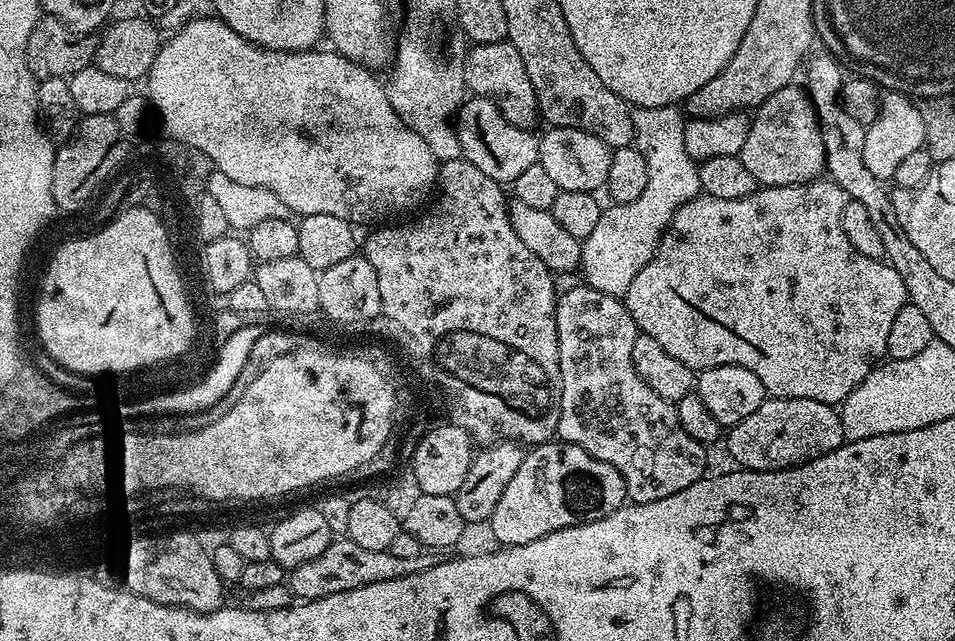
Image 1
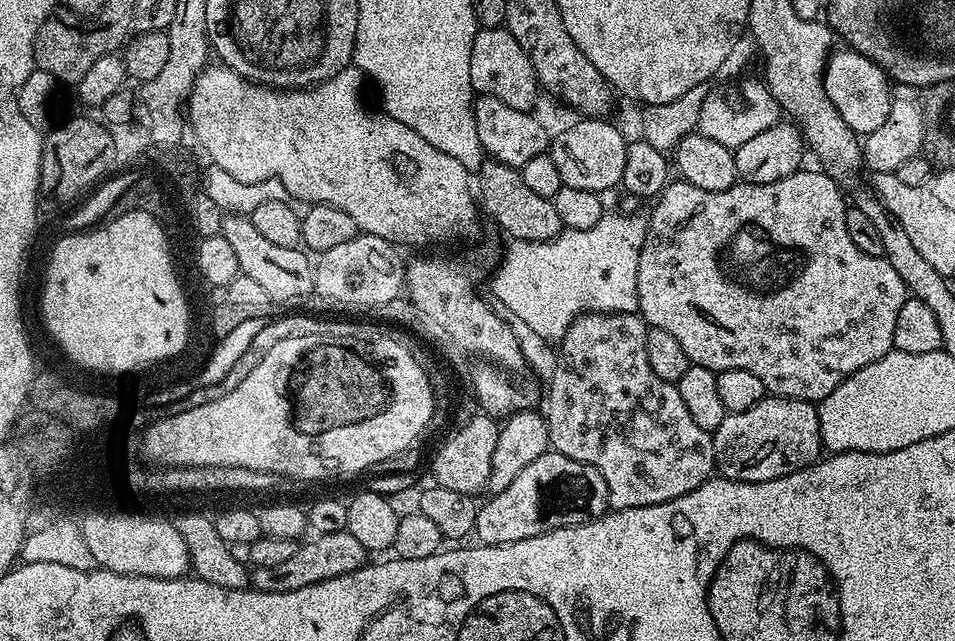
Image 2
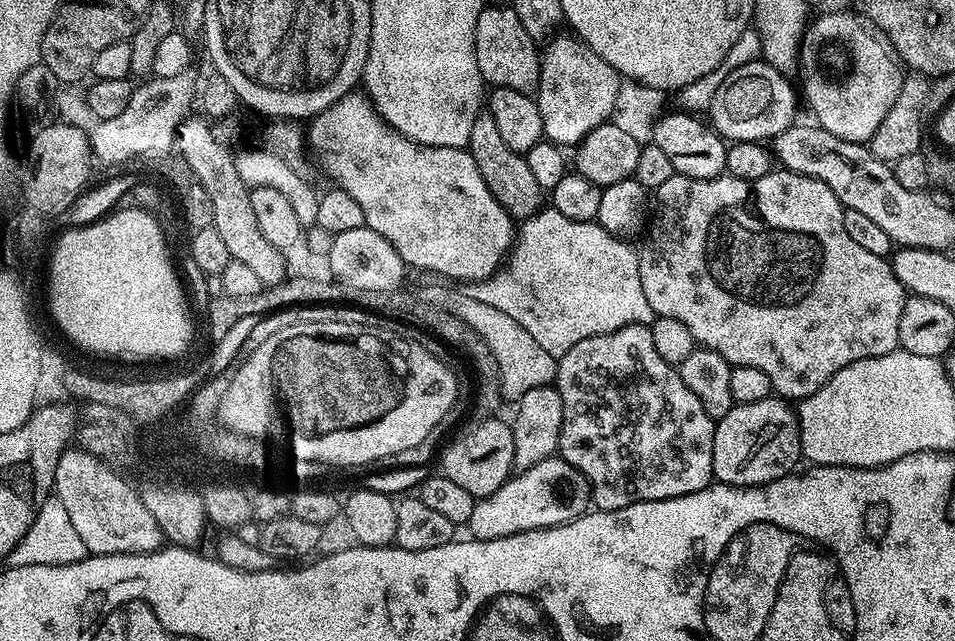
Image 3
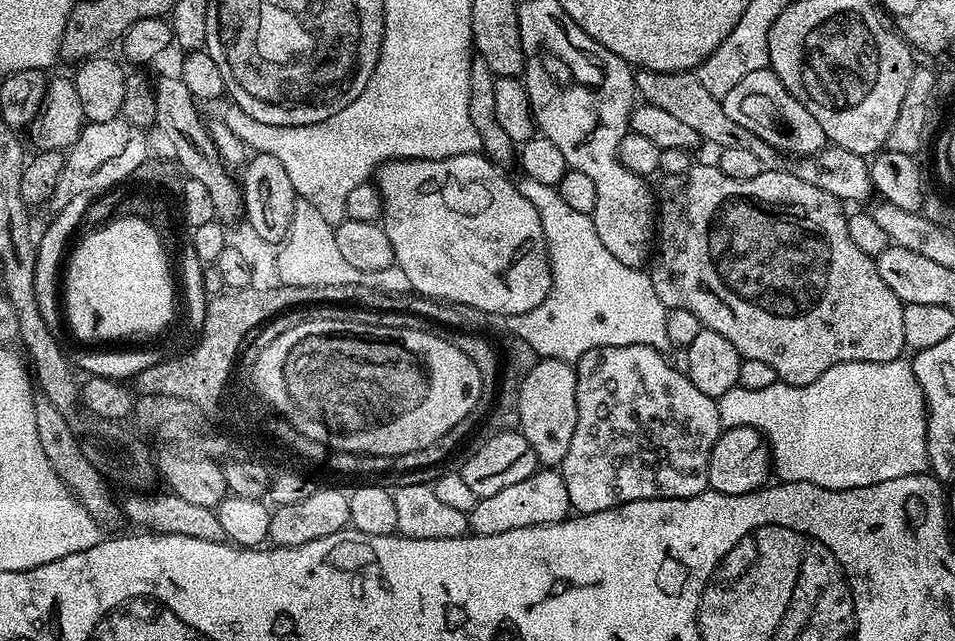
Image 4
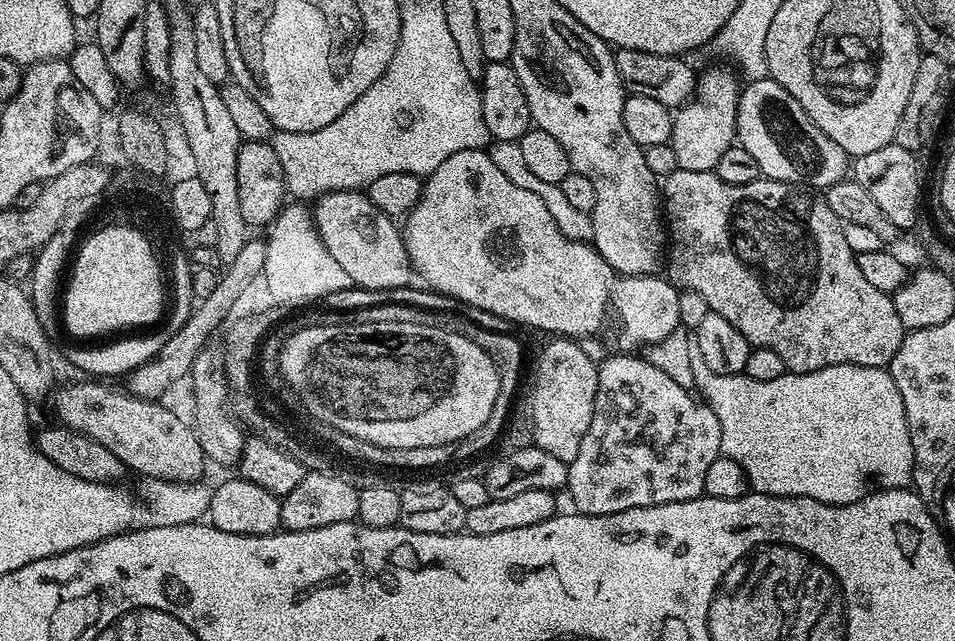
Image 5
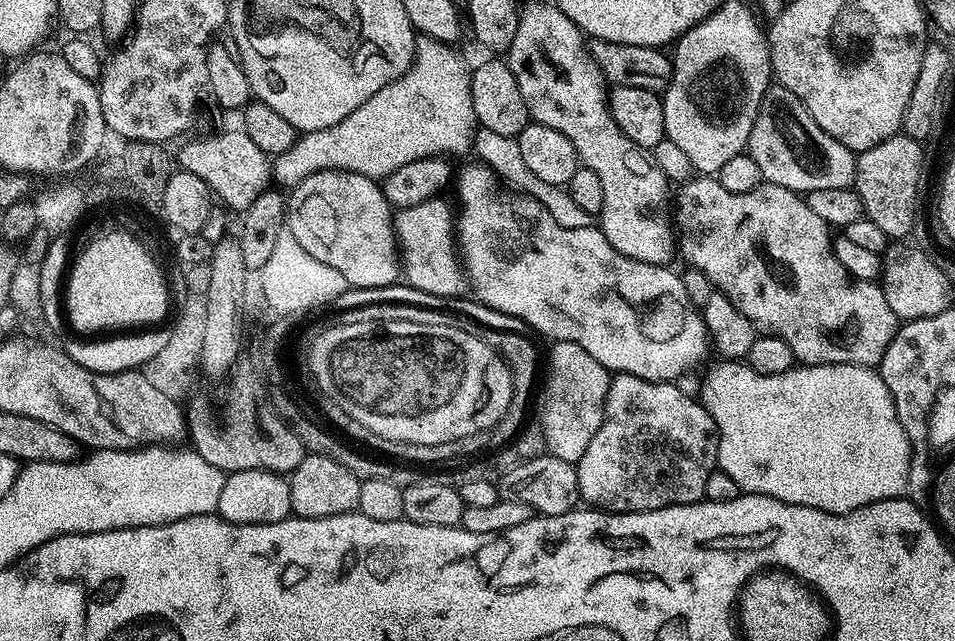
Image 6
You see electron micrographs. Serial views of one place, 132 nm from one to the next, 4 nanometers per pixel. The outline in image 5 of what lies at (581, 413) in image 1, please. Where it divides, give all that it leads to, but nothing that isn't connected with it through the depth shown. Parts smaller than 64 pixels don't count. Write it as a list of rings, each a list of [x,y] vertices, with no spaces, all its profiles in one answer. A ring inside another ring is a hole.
[[[643,355],[603,360],[598,364],[598,394],[594,398],[590,430],[586,430],[574,462],[568,465],[566,492],[572,495],[576,507],[573,509],[582,516],[605,516],[631,508],[686,502],[704,495],[706,470],[722,454],[722,430],[714,410],[689,389],[678,386],[678,382],[673,382]]]

